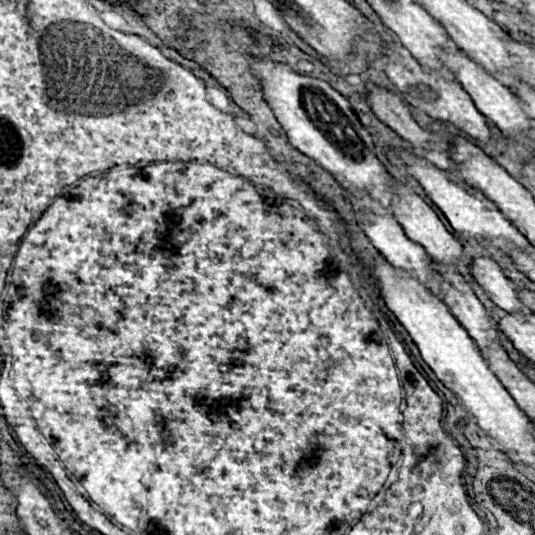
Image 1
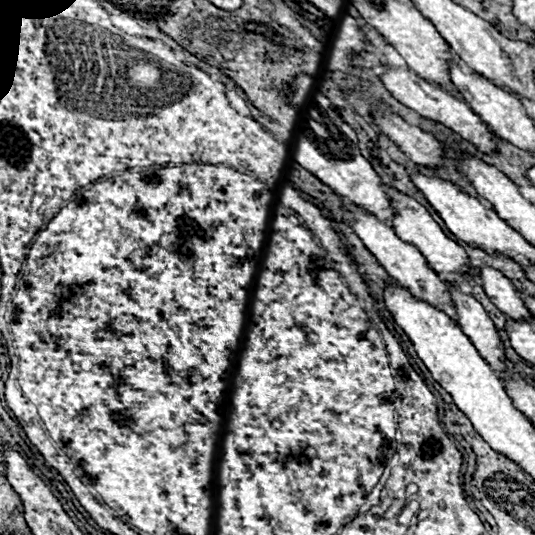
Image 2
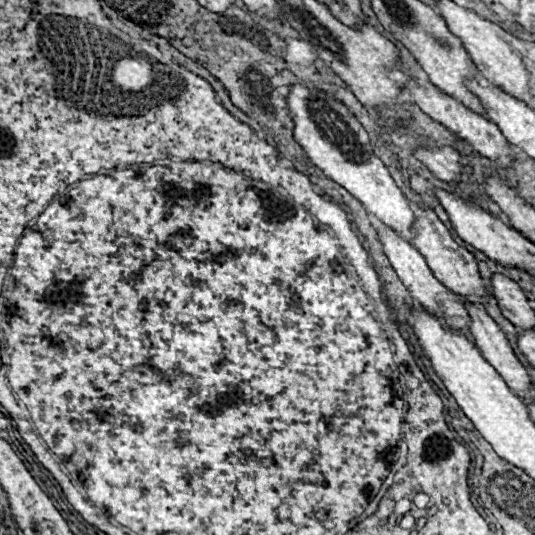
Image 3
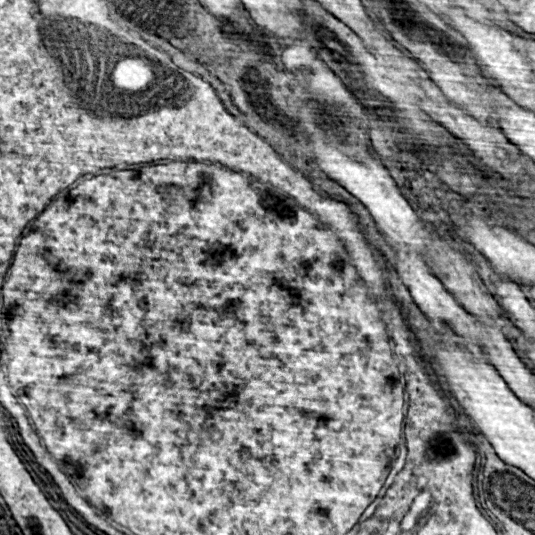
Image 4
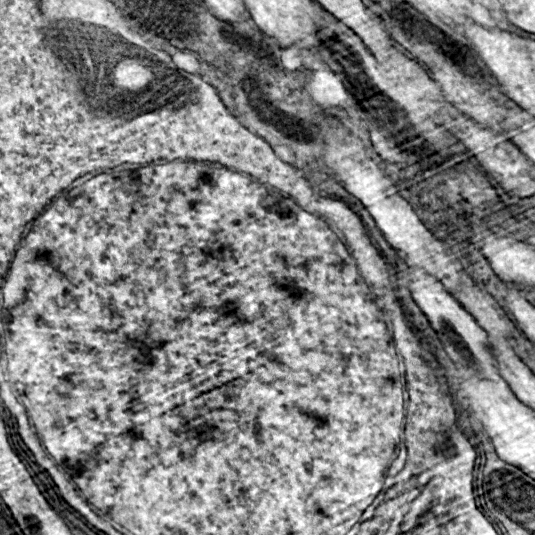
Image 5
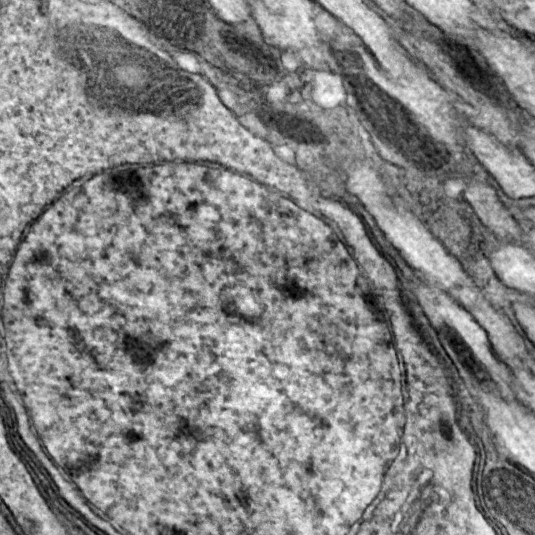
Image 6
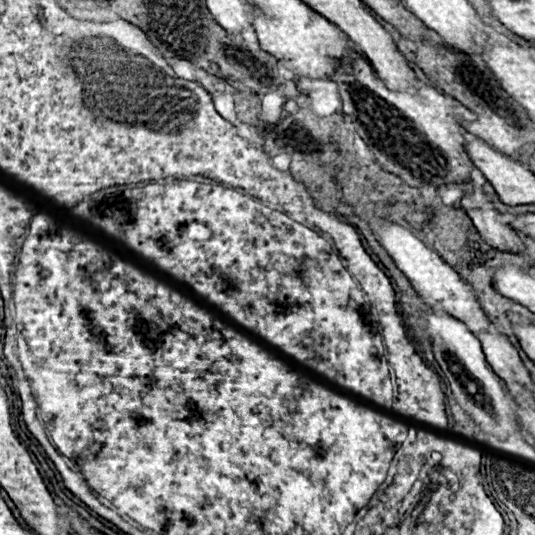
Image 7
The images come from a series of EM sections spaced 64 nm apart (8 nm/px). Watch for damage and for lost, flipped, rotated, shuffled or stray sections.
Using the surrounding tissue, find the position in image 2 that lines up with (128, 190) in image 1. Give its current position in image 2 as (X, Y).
(142, 193)

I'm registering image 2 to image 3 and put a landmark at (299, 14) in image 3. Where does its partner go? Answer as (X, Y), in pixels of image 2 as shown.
(318, 18)

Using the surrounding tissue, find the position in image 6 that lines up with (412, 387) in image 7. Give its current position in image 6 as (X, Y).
(420, 372)

